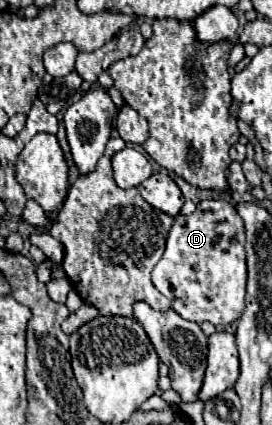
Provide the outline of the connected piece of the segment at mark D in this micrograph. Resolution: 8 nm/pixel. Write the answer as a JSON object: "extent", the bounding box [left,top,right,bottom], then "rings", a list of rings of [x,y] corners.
{"extent":[153,199,245,327],"rings":[[[205,199],[197,205],[195,213],[185,217],[177,215],[167,237],[167,247],[161,261],[153,269],[153,285],[173,303],[173,309],[187,321],[211,321],[215,327],[225,327],[237,321],[245,309],[245,229],[243,219],[235,211],[233,203],[225,199]]]}

